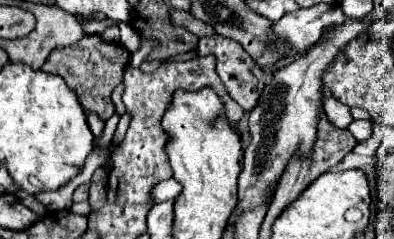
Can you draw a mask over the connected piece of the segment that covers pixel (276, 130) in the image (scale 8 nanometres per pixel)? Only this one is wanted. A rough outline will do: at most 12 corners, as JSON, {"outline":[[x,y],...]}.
{"outline":[[332,27],[272,73],[248,117],[236,223],[312,151],[322,75],[368,27]]}

